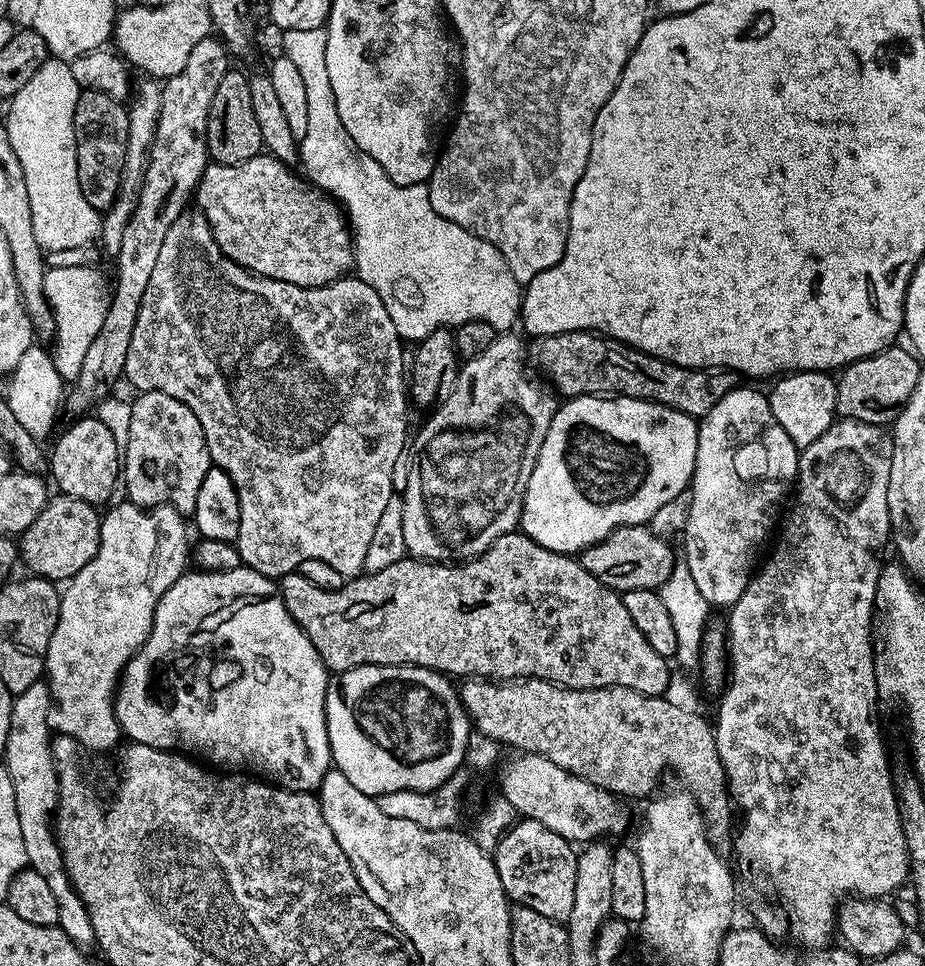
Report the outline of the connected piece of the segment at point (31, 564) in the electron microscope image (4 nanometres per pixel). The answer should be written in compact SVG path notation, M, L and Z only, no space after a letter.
M56 494L48 501L48 505L30 522L26 531L18 536L18 556L28 567L27 571L33 576L42 576L53 582L71 580L94 554L98 554L100 545L101 513L97 505L82 502L82 498L74 498Z

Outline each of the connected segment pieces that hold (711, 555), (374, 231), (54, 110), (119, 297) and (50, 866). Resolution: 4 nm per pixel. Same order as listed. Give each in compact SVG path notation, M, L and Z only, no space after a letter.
M722 431L710 432L710 446L698 446L695 454L695 470L689 487L691 498L690 515L682 533L684 540L683 559L690 568L690 573L700 594L713 607L732 607L742 596L754 574L754 556L758 542L762 541L773 528L780 510L780 485L793 479L791 474L776 473L770 468L768 452L762 444L728 444L722 438Z
M289 27L285 31L285 50L284 55L290 58L290 62L294 62L294 66L298 70L298 75L302 78L302 83L306 86L306 103L307 118L306 134L298 142L300 149L300 164L305 168L307 179L311 181L315 187L321 192L332 197L337 204L340 205L352 233L352 246L356 254L356 263L354 272L359 279L365 280L372 289L378 294L378 298L382 298L382 306L386 306L390 310L390 319L394 321L394 326L398 330L401 341L419 342L426 339L430 334L434 334L440 328L454 330L460 324L466 322L490 322L490 326L496 328L497 333L504 334L509 331L508 328L512 323L517 323L518 317L522 312L522 285L514 278L514 274L510 270L510 266L506 262L506 258L502 258L502 254L490 242L486 242L482 238L478 238L474 234L470 234L466 230L462 230L462 226L458 226L454 222L450 222L446 218L442 218L434 210L434 206L430 206L430 198L428 197L428 185L423 184L395 184L382 170L382 166L378 166L378 162L374 162L374 158L370 158L363 150L354 142L354 138L350 138L350 134L344 132L342 126L342 118L338 118L338 110L334 102L334 90L330 87L330 74L326 71L326 42L328 41L327 27L318 30L294 30Z
M50 58L42 70L10 98L12 105L6 121L10 146L14 146L18 162L22 162L34 238L38 238L45 253L91 245L100 235L101 213L86 202L78 182L74 110L81 91L78 82L74 82L71 67L63 60Z
M210 34L194 46L186 66L163 81L158 126L154 130L154 142L148 147L148 165L144 167L144 178L140 182L130 222L126 222L126 231L122 233L122 246L118 246L114 253L116 280L114 276L106 318L102 321L102 330L98 330L98 338L94 338L86 349L86 359L82 361L82 370L78 370L78 378L71 381L66 392L67 411L69 408L76 412L72 414L84 414L95 409L115 389L112 387L116 379L119 381L123 377L126 354L130 350L130 334L134 334L134 322L138 322L138 310L142 306L142 297L146 295L146 286L150 286L150 273L154 270L158 253L162 251L162 241L181 212L189 207L210 163L210 102L214 102L218 85L230 71L228 60L230 53L224 41Z
M38 682L30 690L19 693L12 701L10 734L6 734L6 750L2 754L2 766L14 782L14 802L18 806L18 822L22 825L22 842L26 846L26 858L30 867L38 870L50 885L54 899L58 901L58 927L75 944L88 950L96 944L94 926L90 914L78 898L62 862L60 847L56 844L54 813L58 802L58 774L52 757L54 729L50 717L54 705L47 683Z

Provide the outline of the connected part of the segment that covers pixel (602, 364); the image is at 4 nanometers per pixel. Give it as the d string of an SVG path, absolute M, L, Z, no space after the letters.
M567 332L553 336L535 337L527 345L526 356L533 369L541 368L545 372L547 383L561 397L573 396L625 396L635 400L649 400L672 408L693 418L701 418L720 402L726 394L738 387L737 373L727 370L709 370L707 368L683 368L677 364L666 362L657 356L647 356L637 348L623 344L620 340L613 340L610 336L602 336L599 332Z

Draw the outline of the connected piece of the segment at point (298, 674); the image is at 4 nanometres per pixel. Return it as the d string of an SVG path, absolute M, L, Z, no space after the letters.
M243 566L225 572L185 571L184 575L178 578L178 582L174 582L174 586L170 586L170 590L162 594L146 642L124 667L123 677L116 689L116 717L121 733L133 744L179 750L184 754L197 752L201 761L217 769L231 770L236 774L255 774L281 788L289 788L291 792L315 793L324 775L333 767L324 709L330 673L325 668L318 650L314 650L310 638L306 638L298 622L294 622L290 610L286 610L279 587L268 588L268 584L269 577Z

